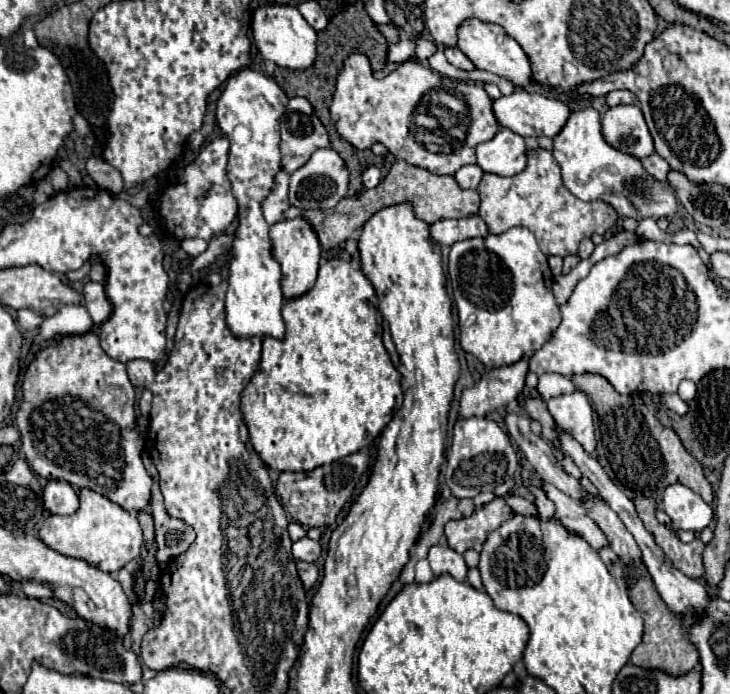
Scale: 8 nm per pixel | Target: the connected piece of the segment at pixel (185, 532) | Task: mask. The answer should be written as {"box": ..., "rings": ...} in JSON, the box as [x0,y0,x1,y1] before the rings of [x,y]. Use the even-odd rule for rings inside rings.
{"box":[143,453,195,569],"rings":[[[147,453],[143,455],[143,463],[145,463],[147,473],[153,477],[153,491],[151,491],[149,505],[151,505],[151,515],[155,519],[155,541],[157,541],[155,559],[157,559],[157,565],[163,569],[177,555],[189,549],[189,545],[195,541],[195,531],[183,521],[169,517],[163,505],[163,495],[159,491],[159,475],[157,475],[155,463],[151,461]]]}

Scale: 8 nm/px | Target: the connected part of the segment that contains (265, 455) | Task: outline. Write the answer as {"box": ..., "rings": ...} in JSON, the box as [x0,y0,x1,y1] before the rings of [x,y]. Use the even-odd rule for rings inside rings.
{"box":[241,259,403,471],"rings":[[[343,259],[325,261],[319,267],[313,289],[297,299],[285,301],[285,339],[263,339],[261,365],[241,395],[241,411],[249,427],[249,439],[269,469],[311,471],[329,465],[369,447],[393,419],[393,407],[397,405],[399,409],[403,393],[399,373],[383,347],[383,317],[377,305],[379,301],[369,279]]]}

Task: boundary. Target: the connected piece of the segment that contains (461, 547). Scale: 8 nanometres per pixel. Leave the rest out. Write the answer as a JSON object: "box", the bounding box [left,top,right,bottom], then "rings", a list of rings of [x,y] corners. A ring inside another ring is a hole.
{"box":[445,497,513,555],"rings":[[[495,497],[491,503],[477,509],[471,517],[447,523],[445,535],[449,547],[461,555],[469,549],[481,551],[487,535],[495,531],[499,525],[507,523],[511,517],[513,517],[513,509],[505,503],[505,499]]]}

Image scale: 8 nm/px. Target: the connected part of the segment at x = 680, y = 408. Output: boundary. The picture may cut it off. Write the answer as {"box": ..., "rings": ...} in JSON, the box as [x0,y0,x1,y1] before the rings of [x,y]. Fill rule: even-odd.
{"box":[661,393,687,415],"rings":[[[671,393],[671,395],[661,395],[661,403],[667,405],[673,413],[677,415],[685,415],[687,413],[687,403],[677,395],[677,393]]]}

